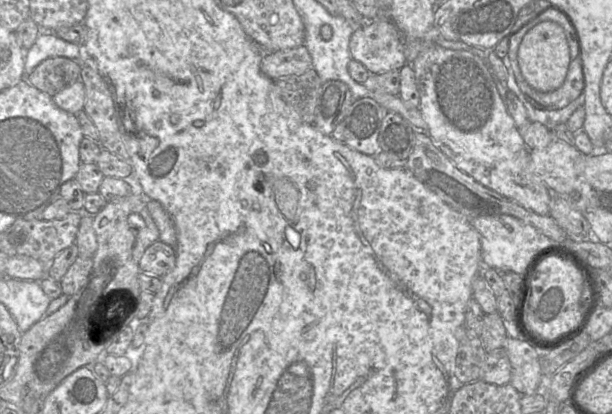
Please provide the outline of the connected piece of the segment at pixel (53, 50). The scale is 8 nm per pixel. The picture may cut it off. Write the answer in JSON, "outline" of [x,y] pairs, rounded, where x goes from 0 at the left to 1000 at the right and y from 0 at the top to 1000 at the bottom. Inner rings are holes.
{"outline":[[[67,72],[56,106],[41,123],[41,184],[49,181],[69,147],[83,138],[109,138],[129,145],[129,109],[106,99],[82,72]]]}

